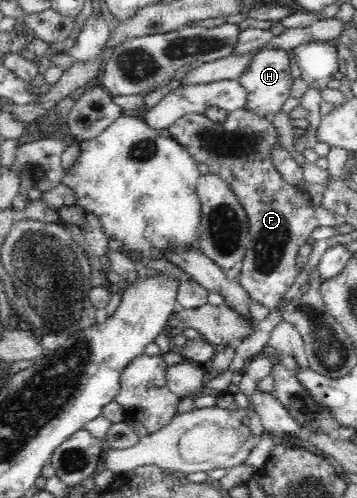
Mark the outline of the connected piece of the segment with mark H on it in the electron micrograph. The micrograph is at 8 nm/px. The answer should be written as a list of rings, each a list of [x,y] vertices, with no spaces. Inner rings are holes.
[[[265,49],[256,53],[247,70],[239,76],[239,82],[247,89],[247,102],[245,109],[261,117],[272,119],[281,110],[289,98],[293,78],[291,77],[290,60],[287,51],[277,49]]]

